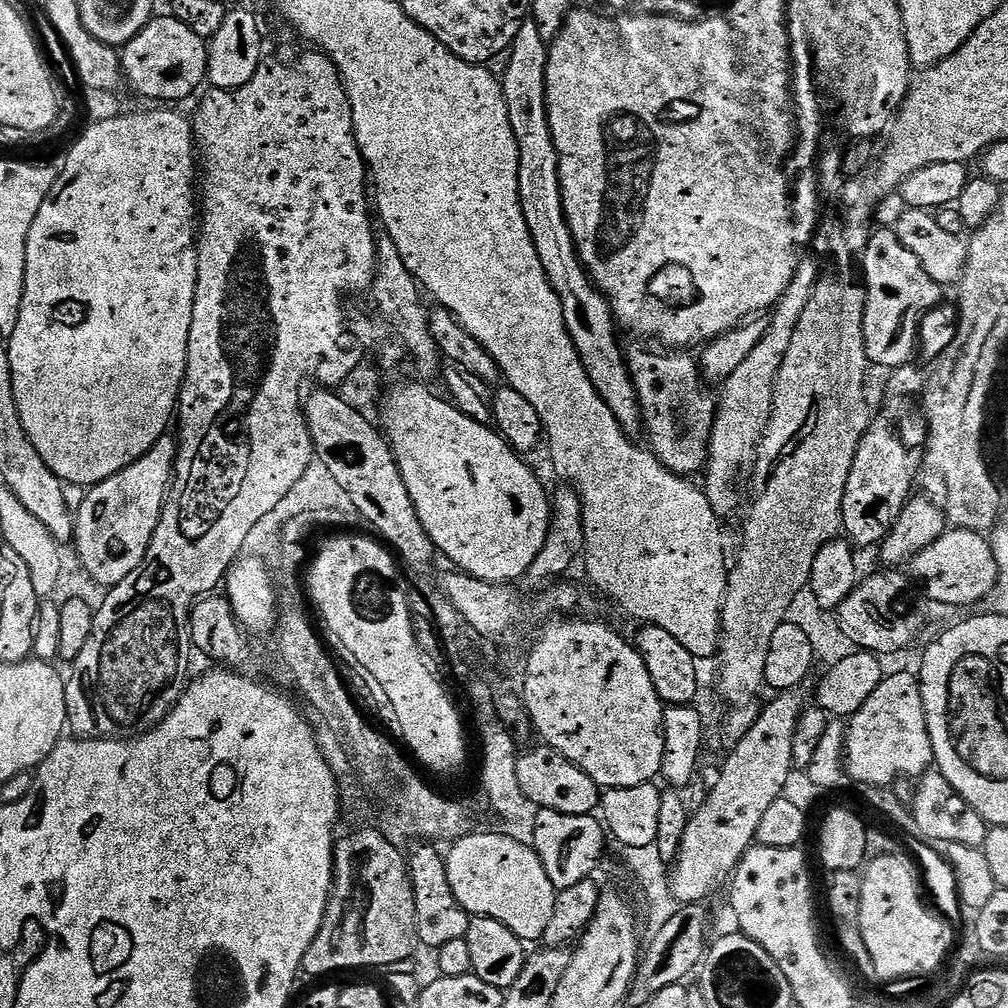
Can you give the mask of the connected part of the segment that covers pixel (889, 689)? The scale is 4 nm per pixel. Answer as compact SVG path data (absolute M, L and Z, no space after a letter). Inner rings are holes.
M896 672L885 675L880 681L878 690L862 702L857 712L852 713L846 724L848 737L844 743L846 772L849 777L857 780L857 785L876 784L892 786L900 777L921 777L933 763L932 743L926 726L926 710L922 702L922 690L919 679L908 672Z

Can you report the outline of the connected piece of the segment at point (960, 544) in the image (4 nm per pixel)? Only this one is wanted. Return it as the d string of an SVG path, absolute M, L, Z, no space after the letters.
M952 528L946 530L930 546L926 546L924 552L919 552L914 561L914 567L918 575L924 579L924 584L928 587L928 596L932 600L937 600L940 604L949 604L952 608L964 608L967 604L976 604L979 600L984 600L993 595L996 591L996 579L998 574L998 562L994 558L994 550L987 535L971 532L965 528Z

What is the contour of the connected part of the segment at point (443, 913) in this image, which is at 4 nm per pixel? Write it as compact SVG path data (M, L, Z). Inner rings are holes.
M420 842L416 849L407 853L408 871L412 873L412 889L416 903L416 933L420 935L423 947L439 950L446 942L463 940L468 934L468 911L454 898L454 890L448 881L445 857L439 852L439 847L428 842Z

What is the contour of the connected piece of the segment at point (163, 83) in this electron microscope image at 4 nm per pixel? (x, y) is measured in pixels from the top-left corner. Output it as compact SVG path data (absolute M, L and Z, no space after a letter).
M172 14L157 15L122 49L123 79L129 80L133 90L148 100L184 100L191 92L201 91L200 83L202 85L205 83L207 75L208 46L206 40L199 37L190 26L184 25Z

